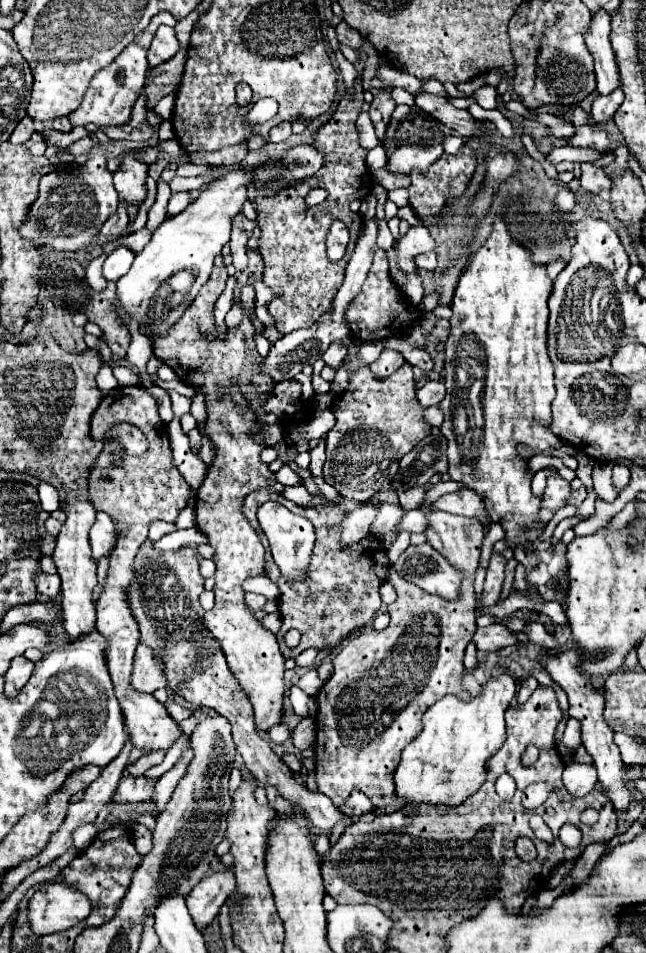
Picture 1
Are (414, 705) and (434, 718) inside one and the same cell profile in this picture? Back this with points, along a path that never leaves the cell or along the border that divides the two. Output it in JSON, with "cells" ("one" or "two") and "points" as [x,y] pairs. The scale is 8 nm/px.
{"cells":"two","points":[[411,742],[422,732],[424,713],[433,704],[436,704],[446,695],[456,696],[464,701],[468,701],[470,697]]}

